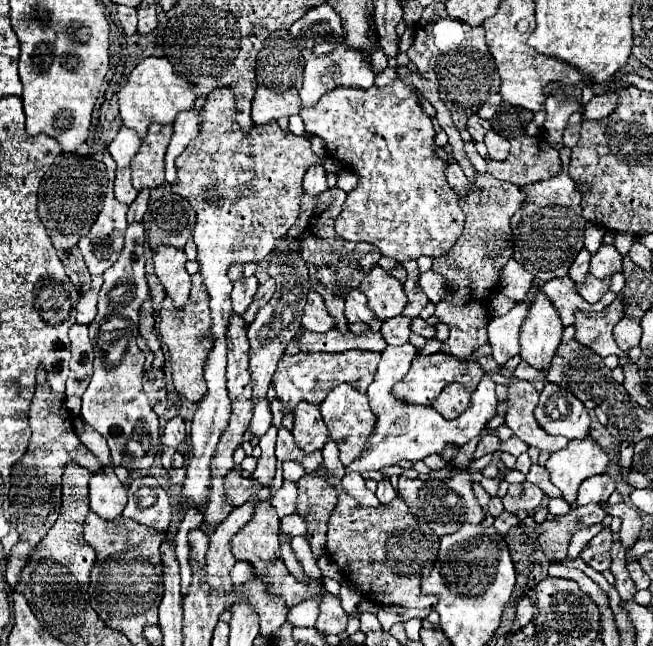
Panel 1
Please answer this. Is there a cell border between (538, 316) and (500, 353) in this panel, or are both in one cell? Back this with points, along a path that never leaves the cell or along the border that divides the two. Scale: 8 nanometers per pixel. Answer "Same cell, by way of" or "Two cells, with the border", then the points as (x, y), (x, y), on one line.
Two cells, with the border (519, 354), (521, 327), (532, 307), (533, 299), (536, 299), (539, 291)

